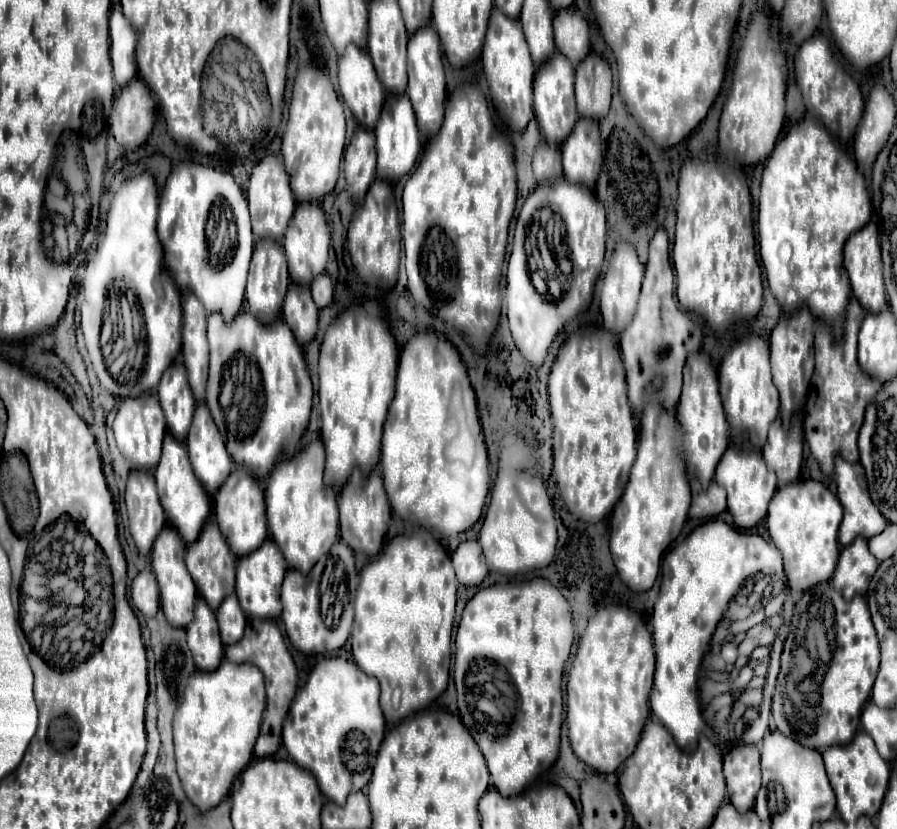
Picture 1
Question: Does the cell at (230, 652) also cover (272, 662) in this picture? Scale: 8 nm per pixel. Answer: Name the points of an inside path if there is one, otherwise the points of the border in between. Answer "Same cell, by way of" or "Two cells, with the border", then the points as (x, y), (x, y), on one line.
Same cell, by way of (251, 658)

